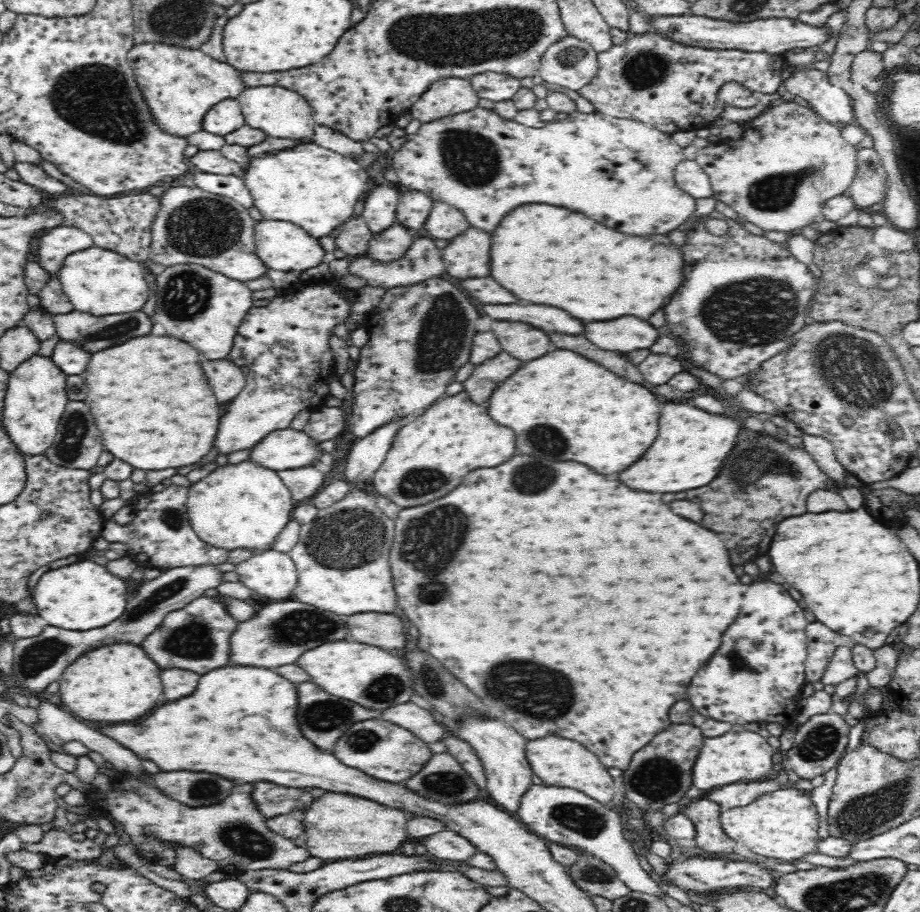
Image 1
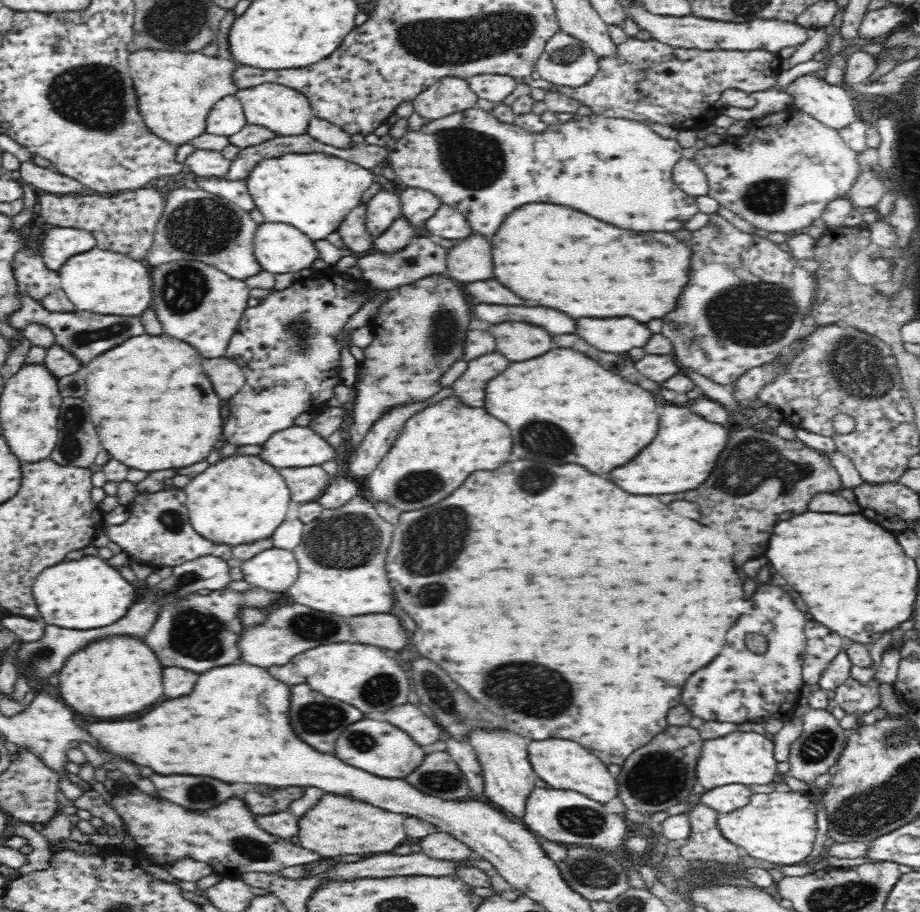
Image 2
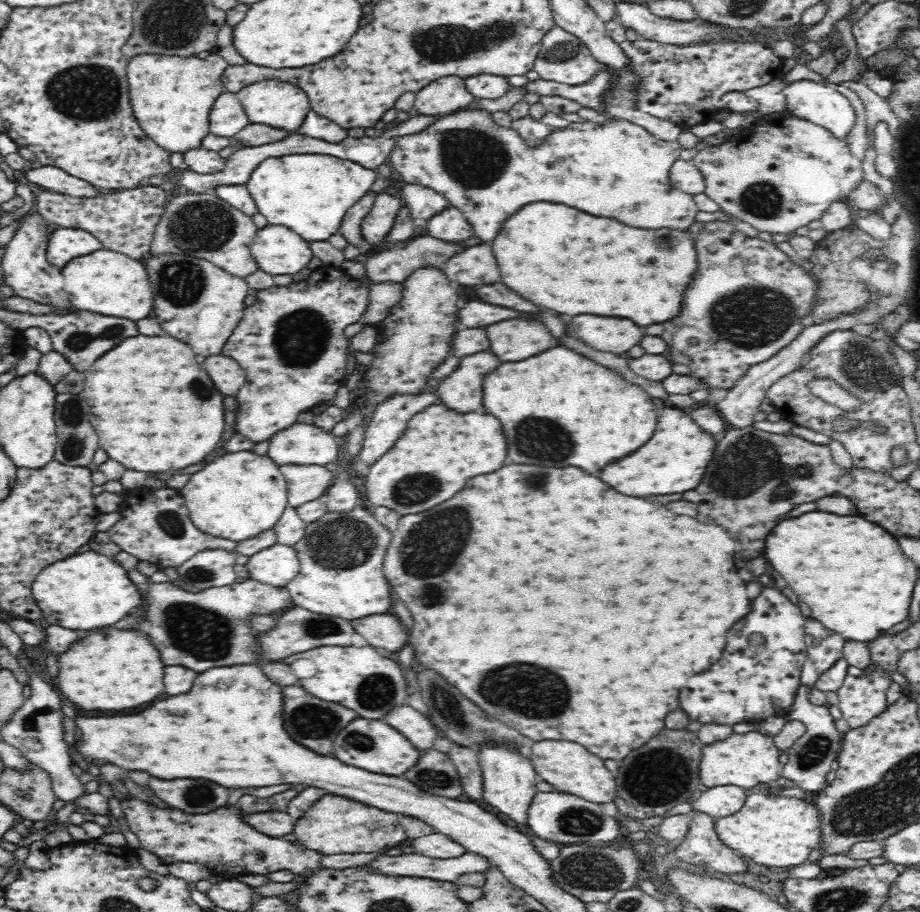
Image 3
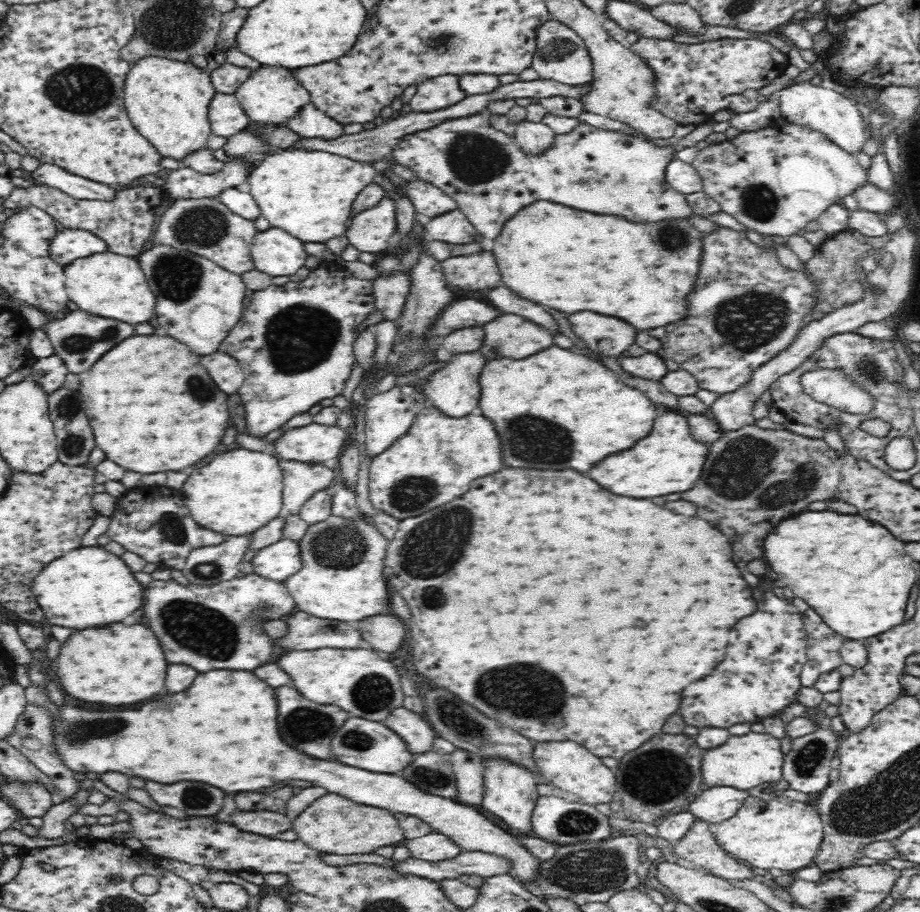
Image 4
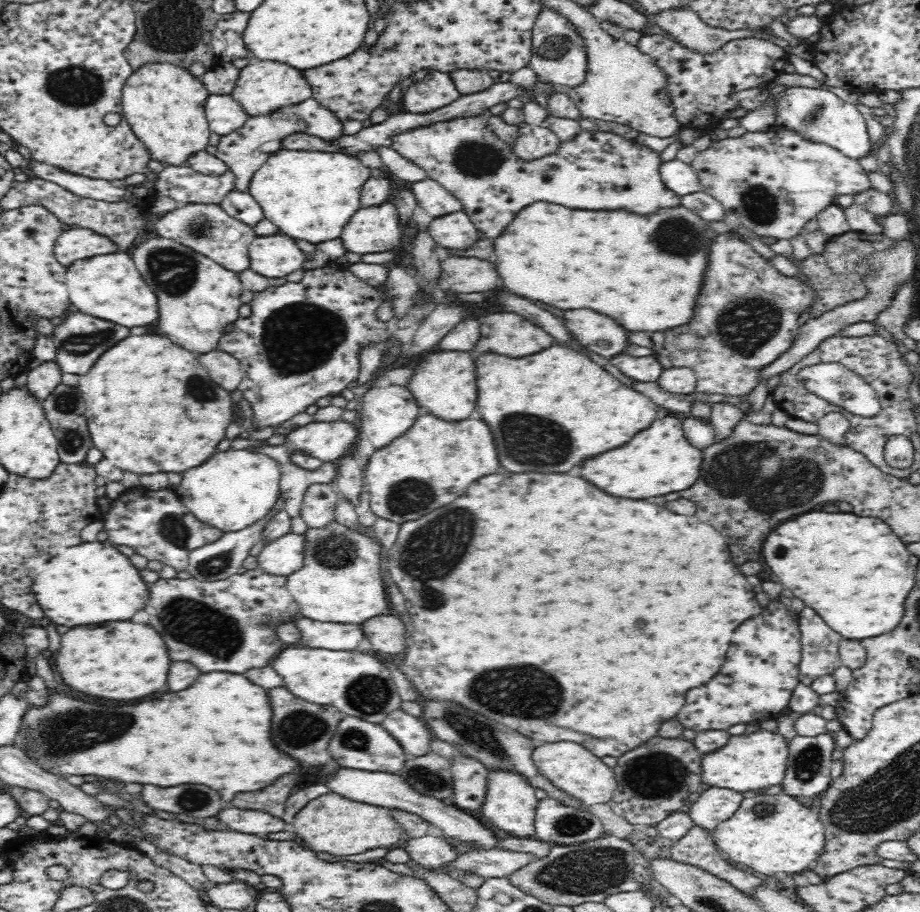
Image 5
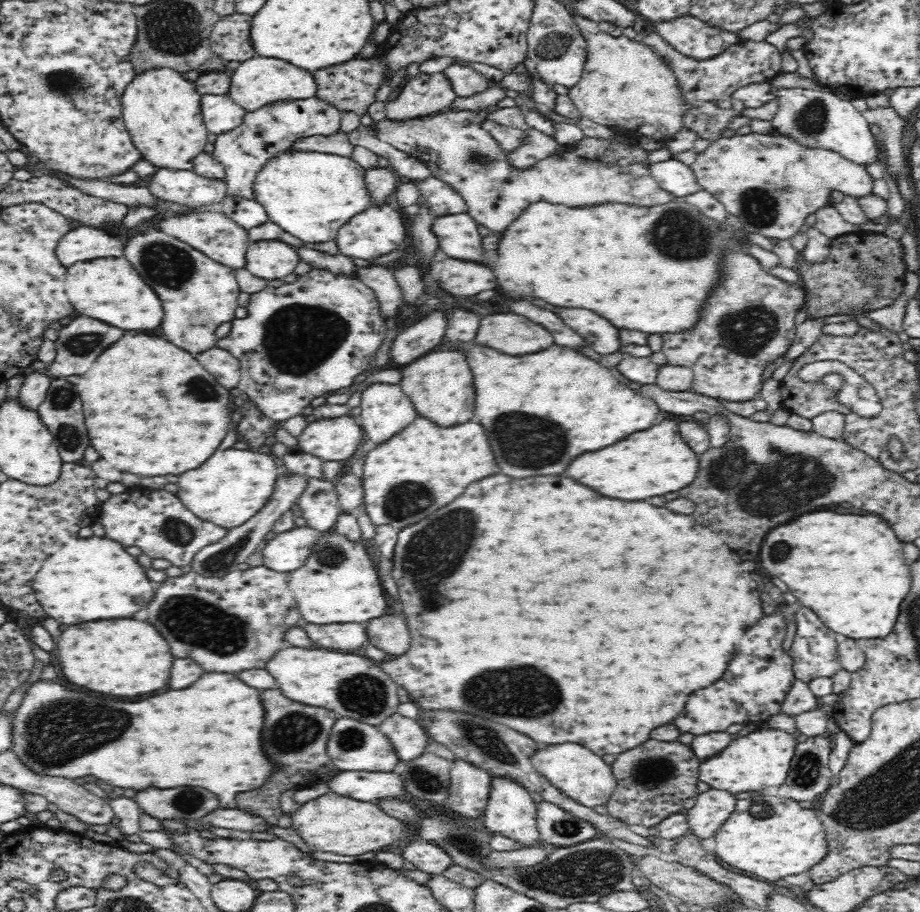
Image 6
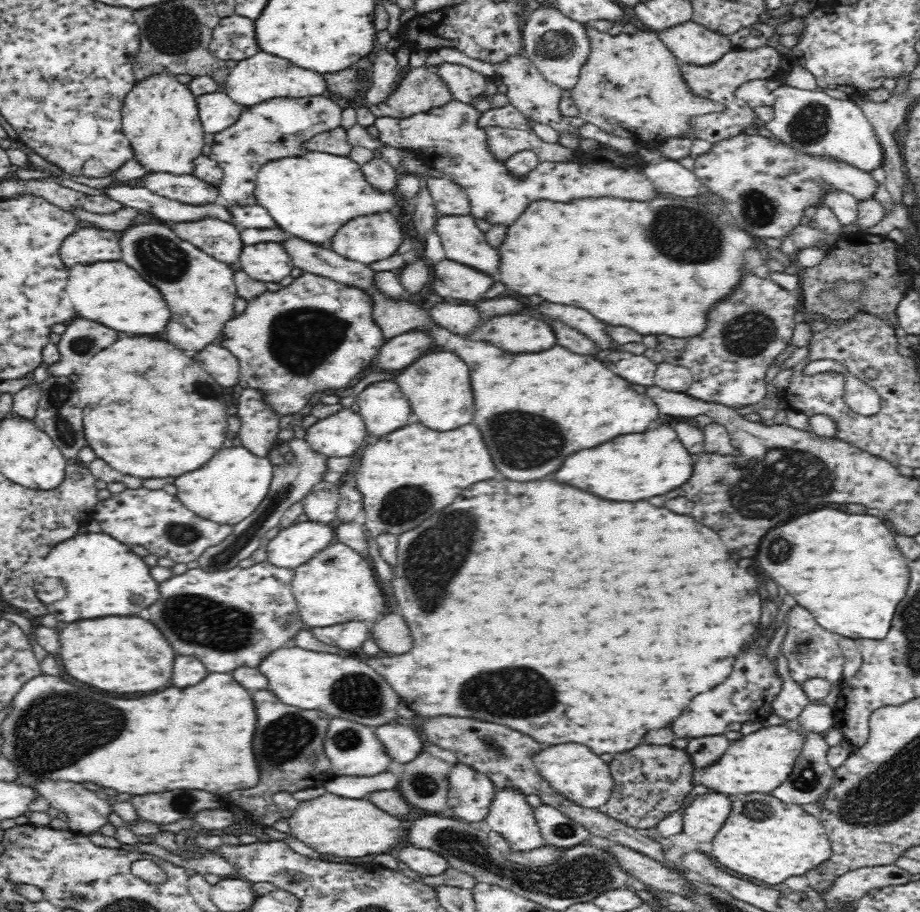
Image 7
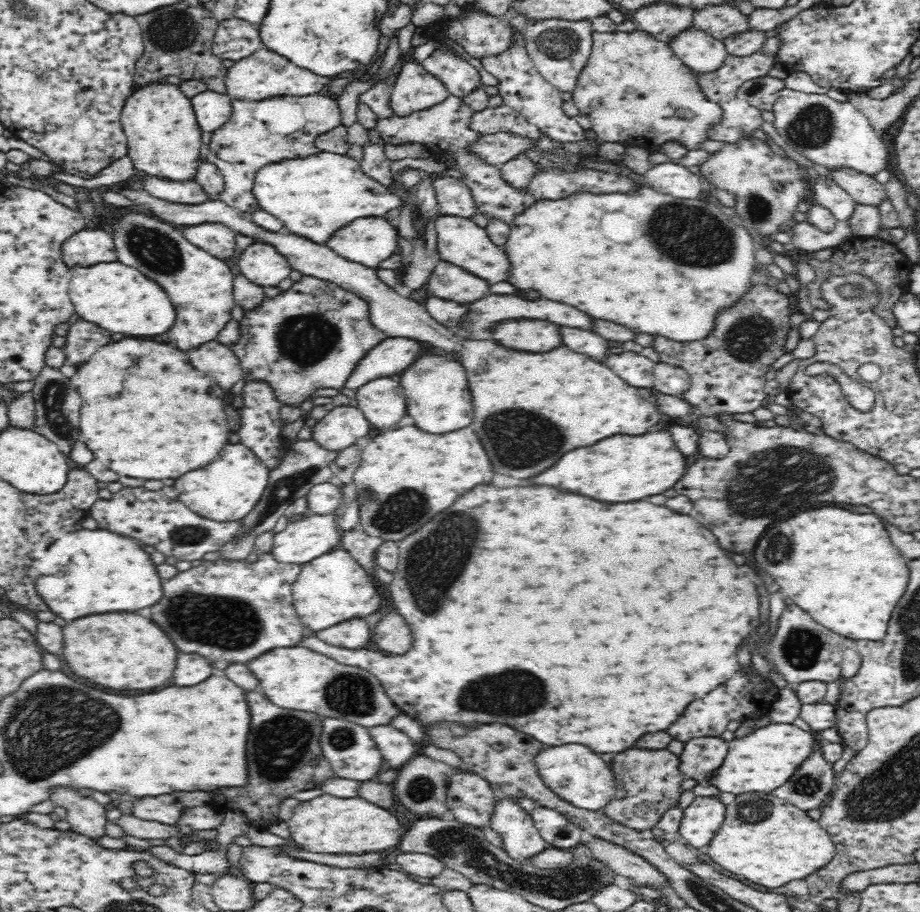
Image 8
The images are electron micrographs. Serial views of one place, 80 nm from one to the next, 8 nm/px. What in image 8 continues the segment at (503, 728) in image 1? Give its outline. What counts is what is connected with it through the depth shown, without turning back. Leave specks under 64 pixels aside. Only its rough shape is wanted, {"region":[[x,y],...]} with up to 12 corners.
{"region":[[515,799],[497,800],[490,827],[501,849],[530,864],[550,848]]}

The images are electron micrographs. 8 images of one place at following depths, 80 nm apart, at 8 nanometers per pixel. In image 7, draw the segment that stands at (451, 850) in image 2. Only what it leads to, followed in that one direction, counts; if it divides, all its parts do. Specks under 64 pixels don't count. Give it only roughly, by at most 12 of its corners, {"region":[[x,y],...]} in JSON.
{"region":[[404,847],[398,862],[407,873],[438,876],[449,868],[439,854]]}

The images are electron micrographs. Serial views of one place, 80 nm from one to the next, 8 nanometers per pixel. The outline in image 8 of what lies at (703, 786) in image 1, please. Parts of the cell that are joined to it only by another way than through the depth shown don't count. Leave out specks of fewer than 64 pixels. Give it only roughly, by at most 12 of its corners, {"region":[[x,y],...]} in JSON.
{"region":[[771,723],[728,741],[709,784],[772,793],[814,754],[819,733]]}

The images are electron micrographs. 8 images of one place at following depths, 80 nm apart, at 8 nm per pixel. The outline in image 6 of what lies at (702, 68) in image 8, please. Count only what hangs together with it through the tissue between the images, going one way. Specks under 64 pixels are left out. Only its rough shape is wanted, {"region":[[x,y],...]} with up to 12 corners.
{"region":[[692,17],[656,24],[674,51],[710,60],[738,41]]}

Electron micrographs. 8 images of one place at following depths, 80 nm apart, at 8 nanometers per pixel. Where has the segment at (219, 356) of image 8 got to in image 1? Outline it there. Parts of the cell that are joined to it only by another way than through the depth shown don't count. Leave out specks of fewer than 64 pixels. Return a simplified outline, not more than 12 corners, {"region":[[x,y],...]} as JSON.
{"region":[[226,358],[202,362],[220,402],[244,388],[242,369]]}

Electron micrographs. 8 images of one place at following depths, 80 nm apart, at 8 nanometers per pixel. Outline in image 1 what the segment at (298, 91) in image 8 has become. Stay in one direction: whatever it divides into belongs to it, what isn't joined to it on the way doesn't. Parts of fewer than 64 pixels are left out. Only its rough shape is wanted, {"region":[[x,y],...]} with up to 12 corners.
{"region":[[278,85],[246,87],[236,98],[246,123],[266,136],[313,133],[306,97]]}

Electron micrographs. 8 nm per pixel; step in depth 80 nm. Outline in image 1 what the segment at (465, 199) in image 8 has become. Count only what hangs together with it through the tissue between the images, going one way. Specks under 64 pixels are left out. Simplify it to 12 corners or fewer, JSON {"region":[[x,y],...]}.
{"region":[[422,191],[401,194],[394,223],[418,229],[435,200]]}

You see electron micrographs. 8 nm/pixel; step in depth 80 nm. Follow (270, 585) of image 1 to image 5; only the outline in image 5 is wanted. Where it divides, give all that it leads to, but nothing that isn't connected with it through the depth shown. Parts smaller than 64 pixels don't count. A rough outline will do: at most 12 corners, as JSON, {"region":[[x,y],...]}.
{"region":[[306,533],[266,543],[255,562],[288,576],[302,568]]}

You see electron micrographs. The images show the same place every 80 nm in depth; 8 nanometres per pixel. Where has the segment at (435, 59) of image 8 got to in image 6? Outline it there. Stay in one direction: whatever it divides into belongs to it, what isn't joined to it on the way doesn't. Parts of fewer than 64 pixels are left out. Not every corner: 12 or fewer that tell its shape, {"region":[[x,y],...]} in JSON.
{"region":[[452,62],[442,73],[459,98],[484,92],[482,73]]}

